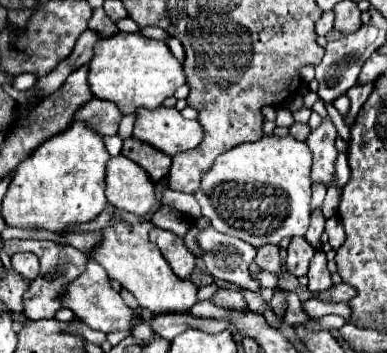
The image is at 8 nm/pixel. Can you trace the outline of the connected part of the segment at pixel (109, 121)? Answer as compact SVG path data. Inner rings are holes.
M90 99L76 111L76 119L88 121L88 125L100 135L116 135L120 123L120 111L114 103L104 99Z

